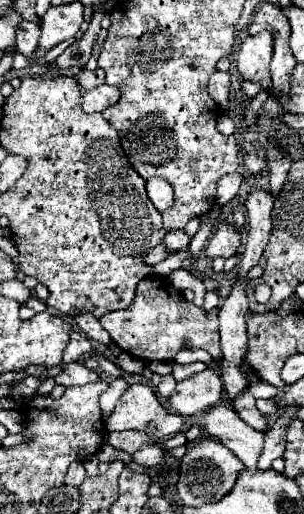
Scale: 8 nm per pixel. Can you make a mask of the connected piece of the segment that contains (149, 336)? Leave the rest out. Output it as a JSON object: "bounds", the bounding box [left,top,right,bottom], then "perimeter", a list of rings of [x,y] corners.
{"bounds":[100,275,220,363],"perimeter":[[[152,275],[138,283],[136,297],[122,313],[108,313],[100,319],[102,327],[110,333],[112,341],[130,357],[140,361],[172,361],[182,349],[204,349],[220,363],[220,339],[218,339],[218,309],[204,311],[182,297],[182,291],[174,289],[166,277]]]}

